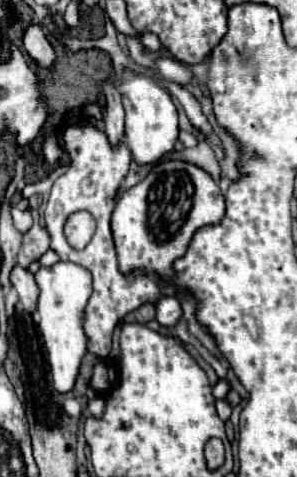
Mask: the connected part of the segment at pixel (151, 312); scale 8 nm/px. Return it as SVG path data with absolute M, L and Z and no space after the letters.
M143 304L141 308L137 308L135 312L129 312L123 322L139 322L139 324L147 324L155 318L155 306L153 304Z

